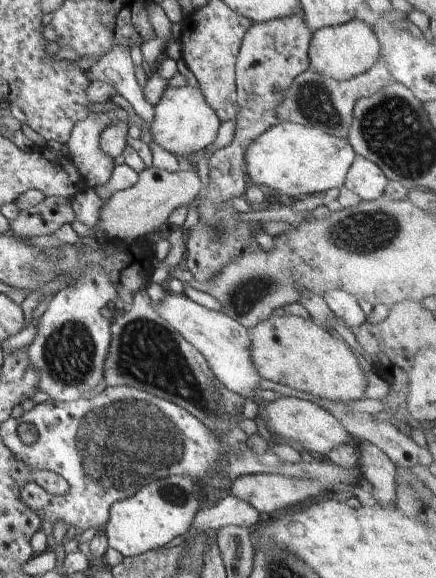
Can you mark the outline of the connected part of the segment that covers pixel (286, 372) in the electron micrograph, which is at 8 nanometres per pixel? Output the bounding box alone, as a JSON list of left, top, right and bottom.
[247,315,367,403]

